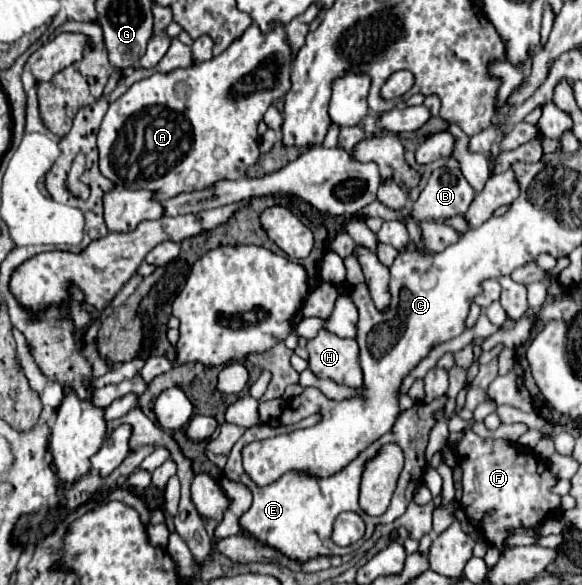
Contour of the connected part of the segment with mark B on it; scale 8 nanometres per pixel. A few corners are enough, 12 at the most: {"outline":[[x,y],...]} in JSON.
{"outline":[[439,167],[411,205],[413,221],[465,215],[473,187],[461,169]]}

